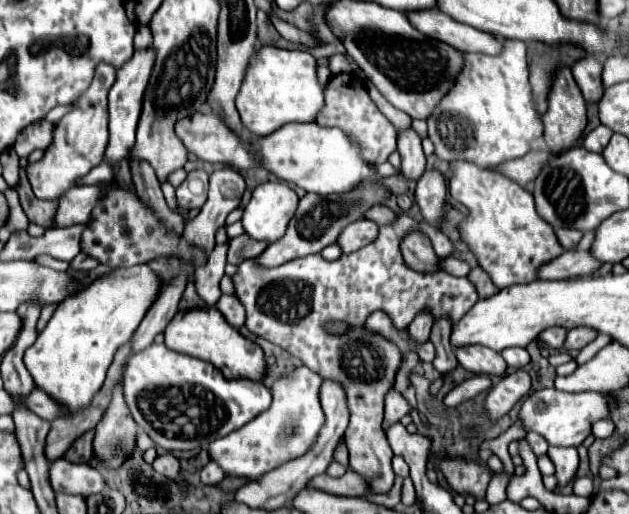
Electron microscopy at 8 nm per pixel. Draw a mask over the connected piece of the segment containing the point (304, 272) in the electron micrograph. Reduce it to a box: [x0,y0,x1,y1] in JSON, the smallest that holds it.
[233,212,479,494]

